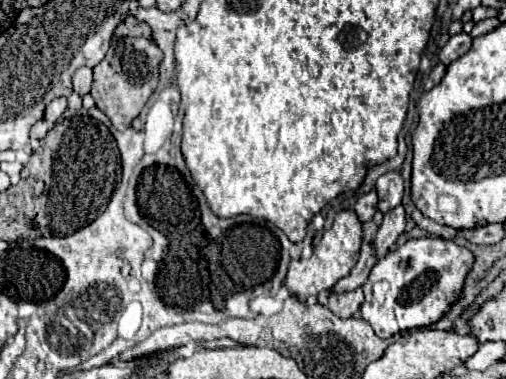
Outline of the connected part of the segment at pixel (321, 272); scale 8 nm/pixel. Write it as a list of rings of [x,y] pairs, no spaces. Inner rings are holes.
[[[343,210],[335,216],[333,228],[329,232],[323,234],[321,242],[313,248],[311,258],[307,260],[293,260],[289,264],[289,272],[285,276],[283,286],[299,300],[299,302],[307,302],[309,296],[317,296],[321,290],[329,290],[329,286],[333,286],[333,282],[345,278],[349,274],[349,270],[357,264],[359,258],[359,248],[361,248],[361,240],[363,240],[363,230],[361,230],[361,222],[357,218],[357,214],[353,210]]]

